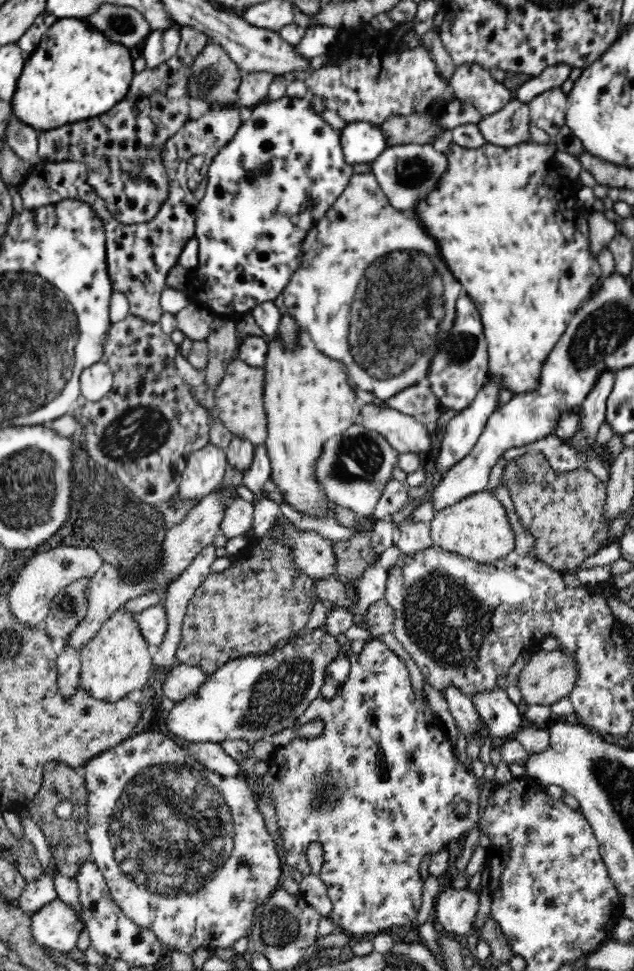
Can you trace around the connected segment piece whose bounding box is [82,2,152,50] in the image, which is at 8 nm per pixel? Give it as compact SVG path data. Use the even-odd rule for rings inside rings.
M104 2L94 14L84 16L90 27L104 33L112 42L130 50L141 47L151 33L150 23L139 10Z

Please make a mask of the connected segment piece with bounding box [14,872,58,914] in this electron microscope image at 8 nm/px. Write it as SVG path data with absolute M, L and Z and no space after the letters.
M44 872L35 881L25 886L14 904L26 913L32 914L56 899L58 895L54 889L54 875Z

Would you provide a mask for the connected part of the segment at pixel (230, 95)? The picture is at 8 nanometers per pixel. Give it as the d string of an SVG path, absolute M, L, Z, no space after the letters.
M217 42L207 44L190 66L188 92L211 107L236 106L236 90L241 82L236 63Z

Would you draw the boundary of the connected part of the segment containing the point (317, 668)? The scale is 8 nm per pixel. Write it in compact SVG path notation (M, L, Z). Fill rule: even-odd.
M324 624L314 632L297 636L288 641L284 648L274 650L270 654L246 656L219 666L218 670L208 675L206 682L196 690L196 694L178 700L174 708L166 713L168 728L179 738L189 740L191 743L245 740L254 744L256 740L262 740L266 736L271 738L277 732L294 727L310 703L320 697L326 667L339 656L340 642L337 636L331 636L326 631L326 627Z

